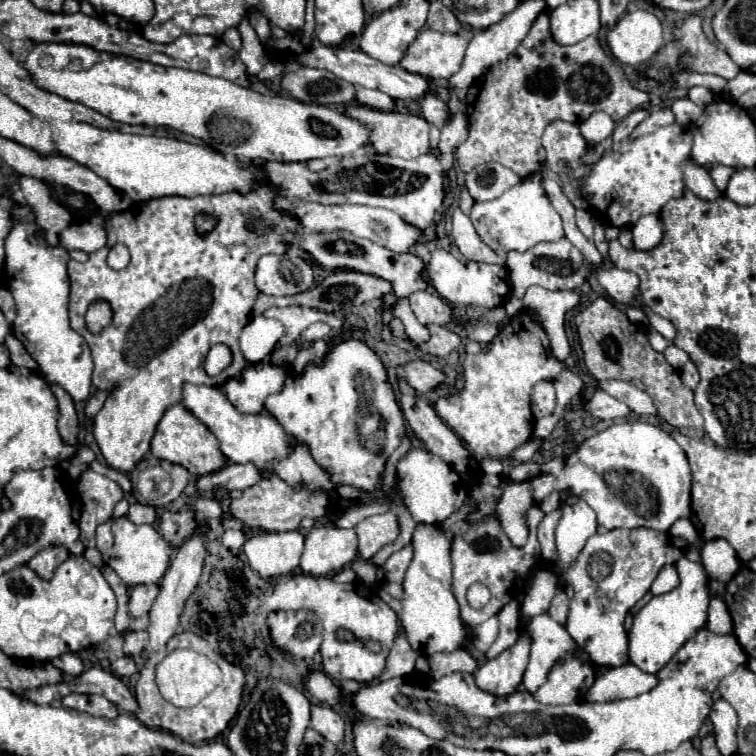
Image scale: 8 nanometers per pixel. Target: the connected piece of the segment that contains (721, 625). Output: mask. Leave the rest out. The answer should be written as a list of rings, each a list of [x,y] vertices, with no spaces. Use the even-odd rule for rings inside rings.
[[[712,596],[710,598],[710,606],[708,606],[708,622],[706,622],[708,630],[714,634],[732,634],[734,626],[732,626],[732,618],[726,604],[722,602],[720,596]]]

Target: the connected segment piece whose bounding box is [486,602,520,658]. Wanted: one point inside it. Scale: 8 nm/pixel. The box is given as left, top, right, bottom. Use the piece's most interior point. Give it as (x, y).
(509, 617)

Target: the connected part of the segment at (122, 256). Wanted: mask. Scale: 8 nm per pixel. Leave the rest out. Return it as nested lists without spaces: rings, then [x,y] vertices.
[[[112,246],[110,252],[108,252],[108,266],[114,268],[114,270],[122,270],[128,266],[128,260],[130,260],[130,254],[126,250],[126,246]]]

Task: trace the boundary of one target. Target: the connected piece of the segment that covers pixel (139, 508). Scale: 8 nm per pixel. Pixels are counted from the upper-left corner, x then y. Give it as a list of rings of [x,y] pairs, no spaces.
[[[134,502],[134,504],[130,504],[130,510],[128,510],[126,518],[134,524],[152,524],[156,520],[156,510],[152,506]]]

